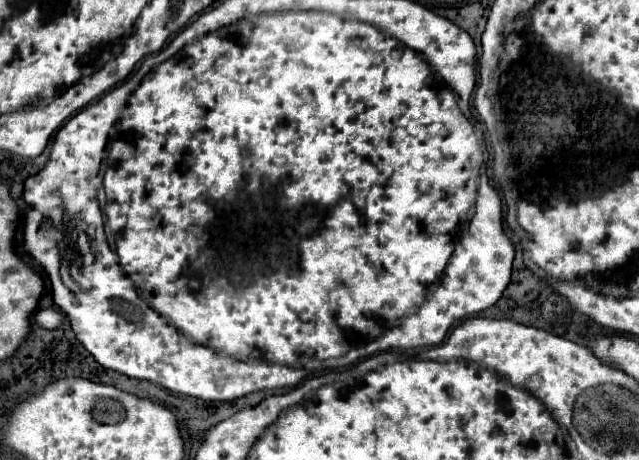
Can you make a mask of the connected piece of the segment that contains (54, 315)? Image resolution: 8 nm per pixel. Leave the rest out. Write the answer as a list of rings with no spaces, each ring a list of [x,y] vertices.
[[[47,308],[47,310],[37,310],[35,316],[33,316],[33,322],[41,328],[59,328],[61,322],[63,322],[63,314],[59,310],[53,310],[53,308]]]

